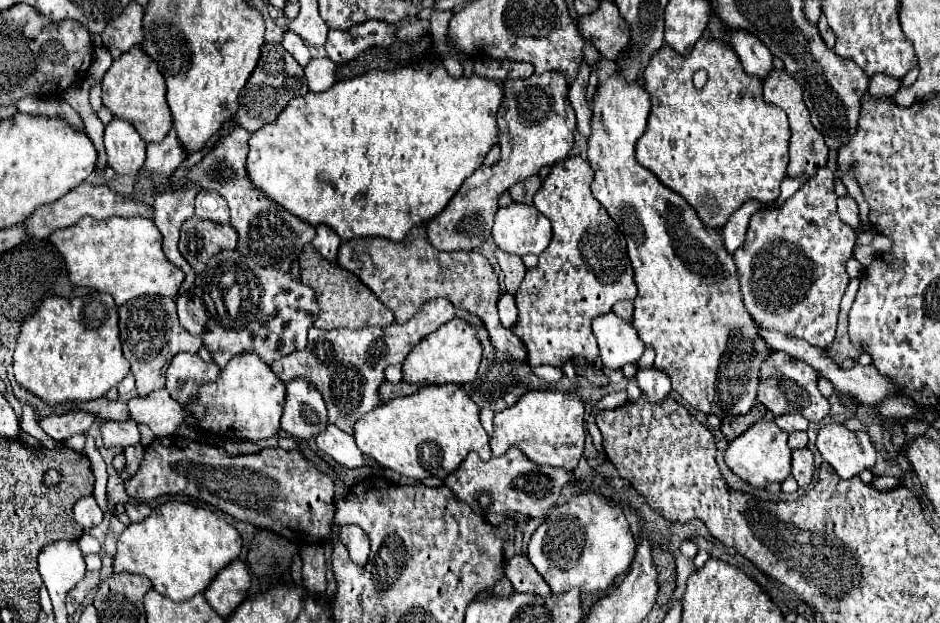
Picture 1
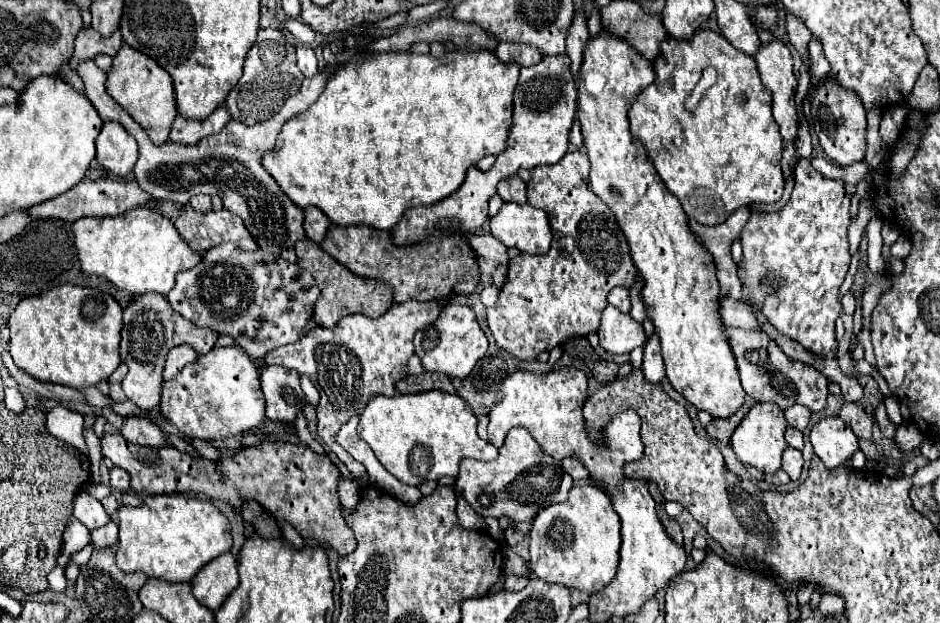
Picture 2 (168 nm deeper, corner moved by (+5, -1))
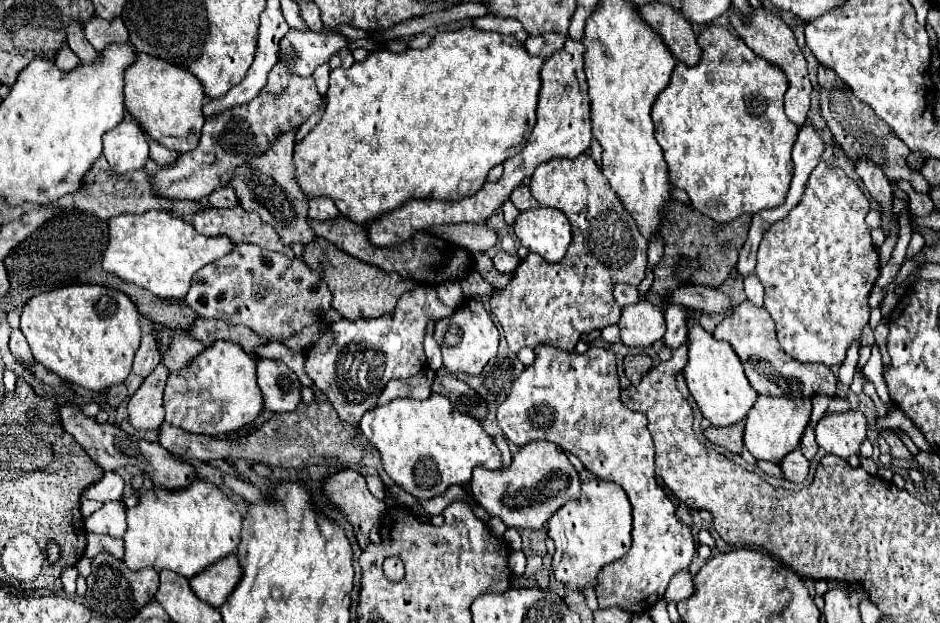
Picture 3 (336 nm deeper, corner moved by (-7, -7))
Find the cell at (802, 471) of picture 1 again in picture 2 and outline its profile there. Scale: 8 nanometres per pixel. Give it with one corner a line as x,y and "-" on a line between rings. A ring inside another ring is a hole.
787,447
783,451
783,471
787,471
787,475
791,477
791,481
797,481
799,475
801,475
801,467
803,467
803,455
801,451
793,449
793,447

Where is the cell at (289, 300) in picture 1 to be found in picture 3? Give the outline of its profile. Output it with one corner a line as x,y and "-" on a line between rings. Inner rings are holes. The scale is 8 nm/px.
247,243
235,245
229,255
199,269
185,297
187,305
195,309
199,317
221,319
231,325
241,323
273,341
287,339
305,325
317,323
325,309
331,307
331,299
333,295
325,281
301,259
289,259
283,253

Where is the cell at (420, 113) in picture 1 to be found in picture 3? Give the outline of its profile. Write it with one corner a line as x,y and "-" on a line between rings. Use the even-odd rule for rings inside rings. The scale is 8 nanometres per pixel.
463,27
459,31
439,31
427,49
407,49
403,53
391,53
387,49
373,51
365,61
353,63
349,69
335,69
331,71
331,85
327,91
327,105
321,121
305,135
301,143
295,145
295,167
297,167
297,181
307,197
321,197
327,195
335,201
339,211
349,217
351,221
365,225
377,217
381,217
397,209
410,199
433,198
440,201
457,201
469,195
475,195
487,181
487,173
507,161
509,157
521,153
527,143
527,135
531,133
531,123
535,123
535,109
537,109
537,93
541,89
541,57
531,57
523,43
517,43
515,37
501,35
501,33
485,33
473,27

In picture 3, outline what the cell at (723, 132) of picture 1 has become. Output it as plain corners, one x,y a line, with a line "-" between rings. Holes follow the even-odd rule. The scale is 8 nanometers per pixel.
659,1
641,5
639,13
653,29
659,31
673,57
685,63
675,65
669,85
657,95
651,111
655,123
655,139
663,149
671,185
683,189
689,195
693,207
715,221
733,221
743,213
753,215
761,209
783,205
789,183
793,179
791,149
799,133
799,127
793,125
793,121
789,121
783,111
787,77
777,69
777,65
771,65
763,57
757,57
757,53
753,53
745,41
731,35
725,27
709,25
697,37
691,23
685,21
681,11

